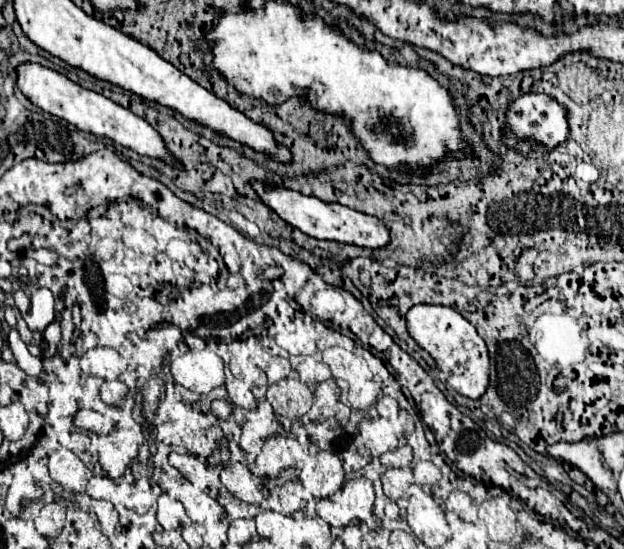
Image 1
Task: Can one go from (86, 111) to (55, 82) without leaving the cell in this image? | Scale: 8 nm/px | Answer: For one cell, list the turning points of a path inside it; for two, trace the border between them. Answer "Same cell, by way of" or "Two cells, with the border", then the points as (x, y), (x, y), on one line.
Same cell, by way of (72, 95)

